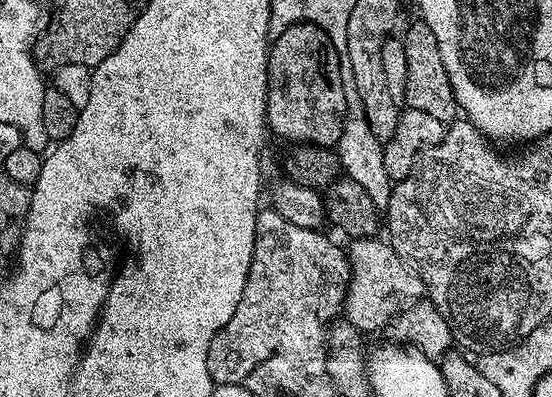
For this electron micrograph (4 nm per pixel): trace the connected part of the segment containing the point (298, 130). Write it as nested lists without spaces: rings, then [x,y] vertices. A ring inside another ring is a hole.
[[[293,23],[276,32],[269,48],[268,130],[285,139],[294,139],[292,142],[297,145],[336,148],[337,142],[346,134],[345,114],[349,111],[349,103],[345,100],[347,83],[341,80],[341,71],[343,75],[342,56],[333,47],[327,33],[314,23]]]

